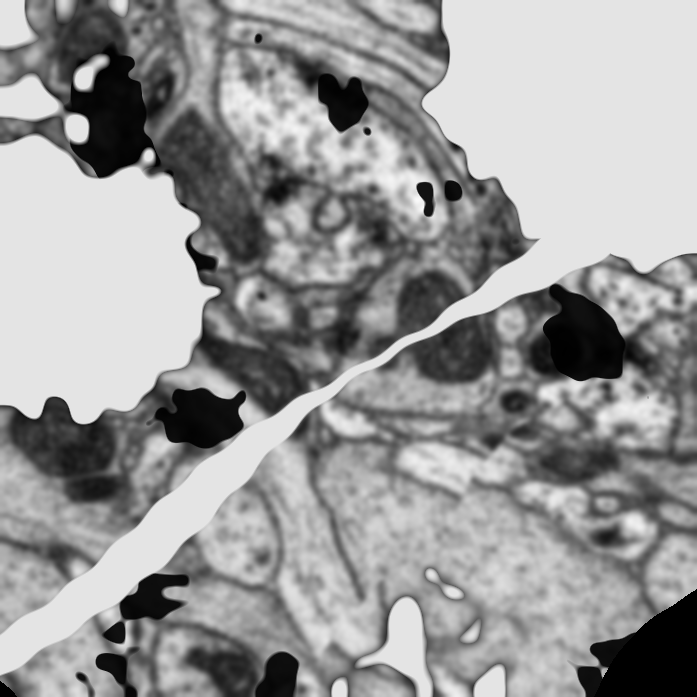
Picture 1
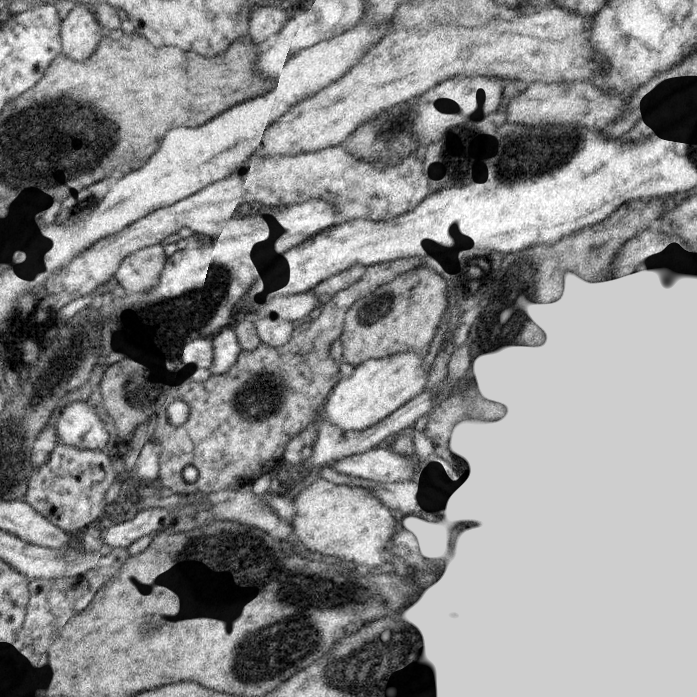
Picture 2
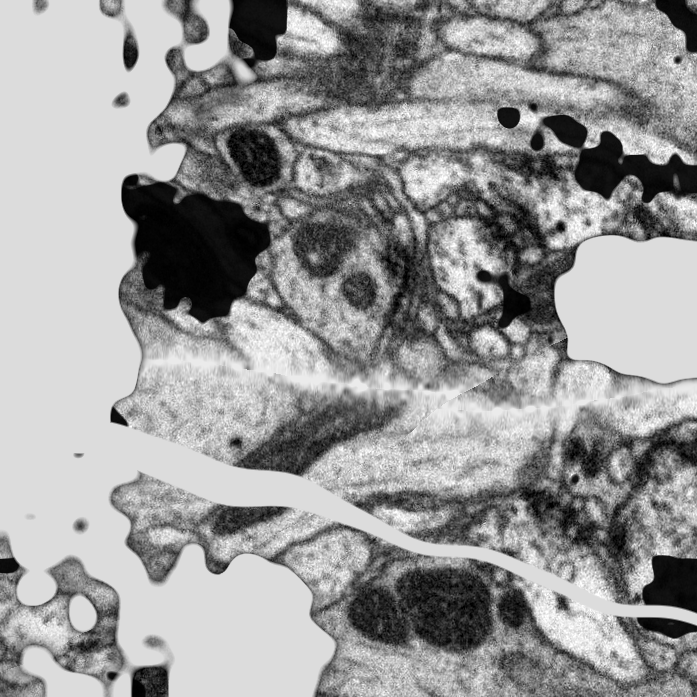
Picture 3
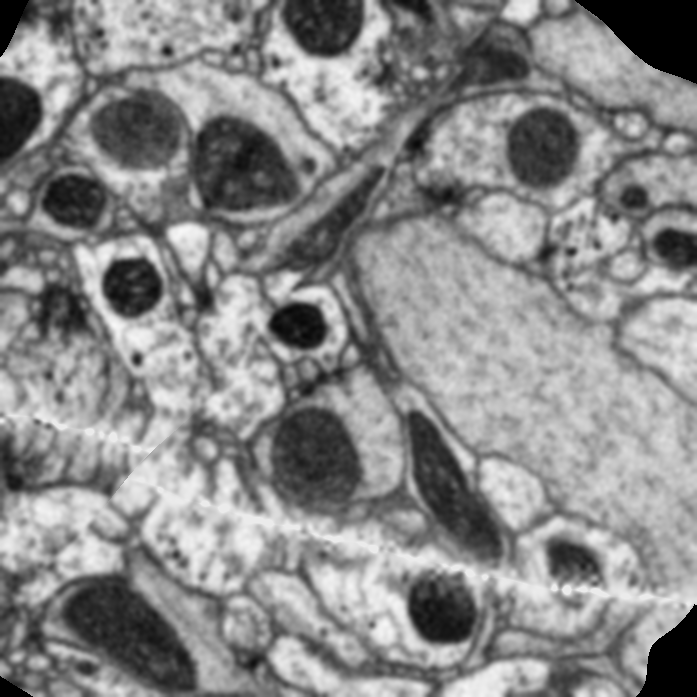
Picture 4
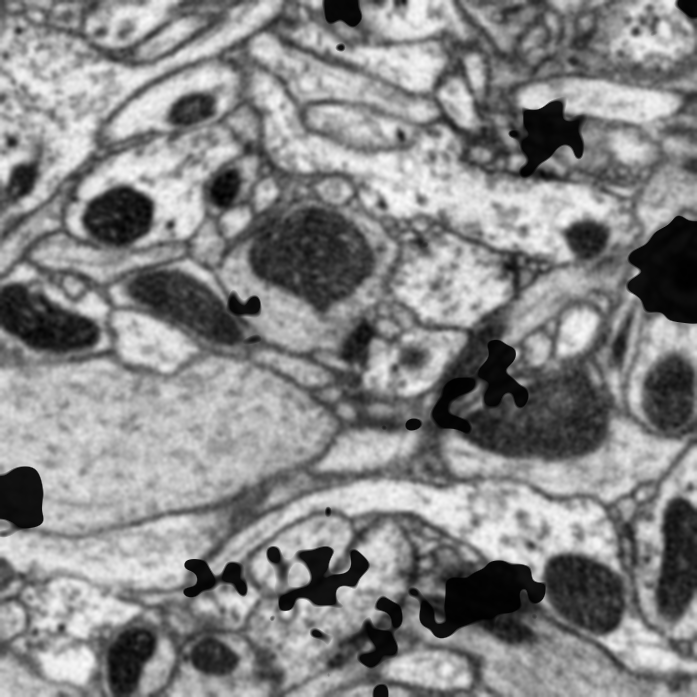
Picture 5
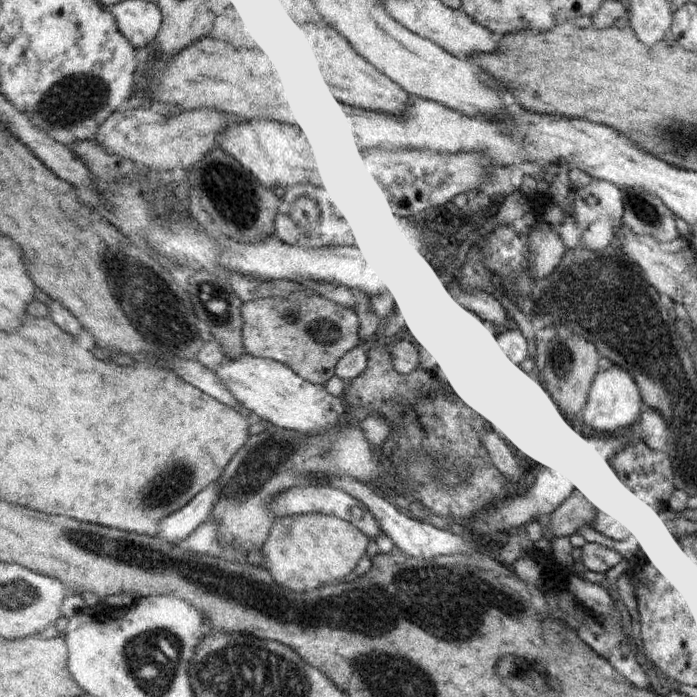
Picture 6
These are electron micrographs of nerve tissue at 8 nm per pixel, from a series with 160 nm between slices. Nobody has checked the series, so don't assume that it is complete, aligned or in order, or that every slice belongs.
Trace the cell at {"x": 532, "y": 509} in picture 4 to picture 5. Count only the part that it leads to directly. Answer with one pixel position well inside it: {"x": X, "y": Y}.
{"x": 141, "y": 341}

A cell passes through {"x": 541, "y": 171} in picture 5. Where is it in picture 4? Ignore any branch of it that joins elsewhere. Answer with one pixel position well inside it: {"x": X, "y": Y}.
{"x": 84, "y": 466}

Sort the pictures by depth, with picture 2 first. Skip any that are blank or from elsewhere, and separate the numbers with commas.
2, 6, 3, 1, 5, 4

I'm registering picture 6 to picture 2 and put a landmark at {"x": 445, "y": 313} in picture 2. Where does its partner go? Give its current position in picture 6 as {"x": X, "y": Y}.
{"x": 239, "y": 334}

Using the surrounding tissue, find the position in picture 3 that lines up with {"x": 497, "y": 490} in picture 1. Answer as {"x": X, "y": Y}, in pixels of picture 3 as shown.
{"x": 189, "y": 327}

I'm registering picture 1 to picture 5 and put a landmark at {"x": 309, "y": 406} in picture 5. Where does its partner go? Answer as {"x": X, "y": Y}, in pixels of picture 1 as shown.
{"x": 339, "y": 435}

